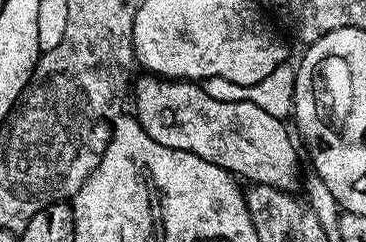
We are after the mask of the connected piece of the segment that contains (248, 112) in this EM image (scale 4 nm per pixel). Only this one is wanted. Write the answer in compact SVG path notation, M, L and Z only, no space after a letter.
M145 74L144 77L134 83L133 97L135 96L135 117L144 131L157 144L162 144L167 148L175 148L179 151L190 151L193 155L197 155L200 158L211 161L213 166L221 167L228 171L230 174L236 177L243 177L247 179L248 183L252 185L267 186L273 188L279 188L280 190L294 191L301 182L301 176L299 178L299 156L297 150L291 140L291 136L286 128L287 125L282 119L267 114L265 110L259 108L251 101L217 101L214 97L207 95L205 88L197 82L191 80L176 80L176 79L164 79L158 75Z

